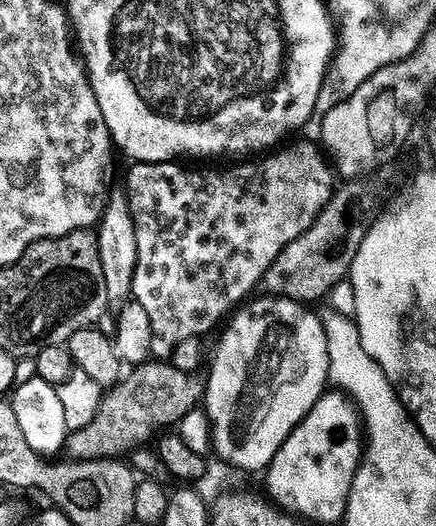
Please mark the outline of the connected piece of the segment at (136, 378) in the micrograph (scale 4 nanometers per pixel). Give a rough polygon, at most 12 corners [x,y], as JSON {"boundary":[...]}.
{"boundary":[[144,362],[102,393],[65,441],[109,460],[178,425],[204,381]]}

